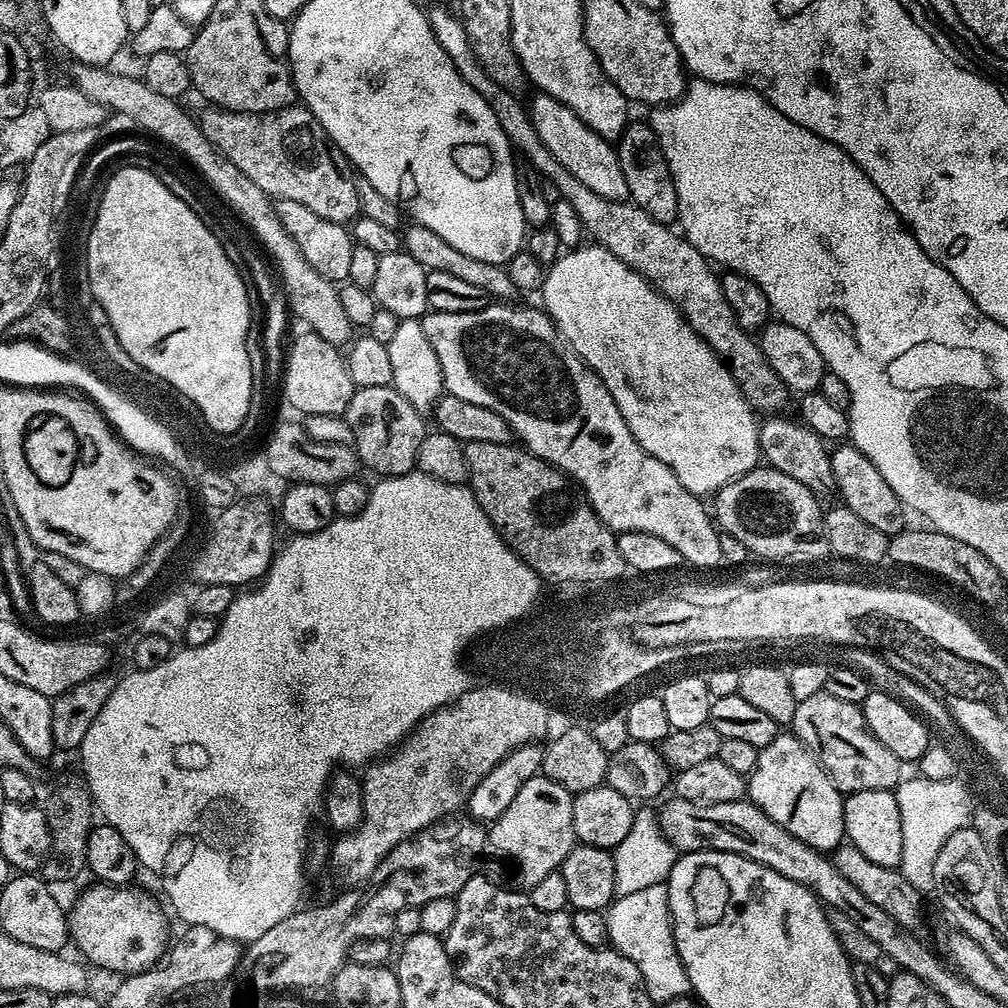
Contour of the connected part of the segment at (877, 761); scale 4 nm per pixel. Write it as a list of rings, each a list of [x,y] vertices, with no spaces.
[[[825,692],[813,694],[797,703],[790,728],[805,748],[815,753],[841,794],[883,788],[892,790],[902,779],[901,760],[894,758],[894,754],[874,738],[866,726],[863,711],[857,705],[830,698]]]

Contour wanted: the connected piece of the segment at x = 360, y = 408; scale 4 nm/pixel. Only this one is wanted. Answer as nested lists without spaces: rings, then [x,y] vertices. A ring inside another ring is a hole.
[[[389,386],[356,388],[346,413],[349,426],[354,430],[356,453],[365,469],[373,468],[380,478],[407,476],[417,467],[420,447],[424,442],[426,427],[422,412],[407,401],[399,391]]]

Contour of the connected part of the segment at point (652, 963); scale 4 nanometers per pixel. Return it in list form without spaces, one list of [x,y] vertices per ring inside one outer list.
[[[667,883],[649,886],[626,896],[617,895],[606,915],[611,947],[638,966],[644,986],[657,1006],[667,1006],[672,1000],[687,997],[692,992],[686,966],[674,942]]]

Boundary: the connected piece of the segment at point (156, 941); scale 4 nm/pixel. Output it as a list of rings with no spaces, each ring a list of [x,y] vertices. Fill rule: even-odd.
[[[103,882],[95,886],[97,888],[86,889],[77,898],[72,912],[70,908],[67,913],[68,935],[81,952],[79,955],[93,969],[105,968],[119,974],[144,972],[159,965],[170,947],[169,913],[165,905],[160,905],[152,896],[143,896],[136,886],[113,886]]]

